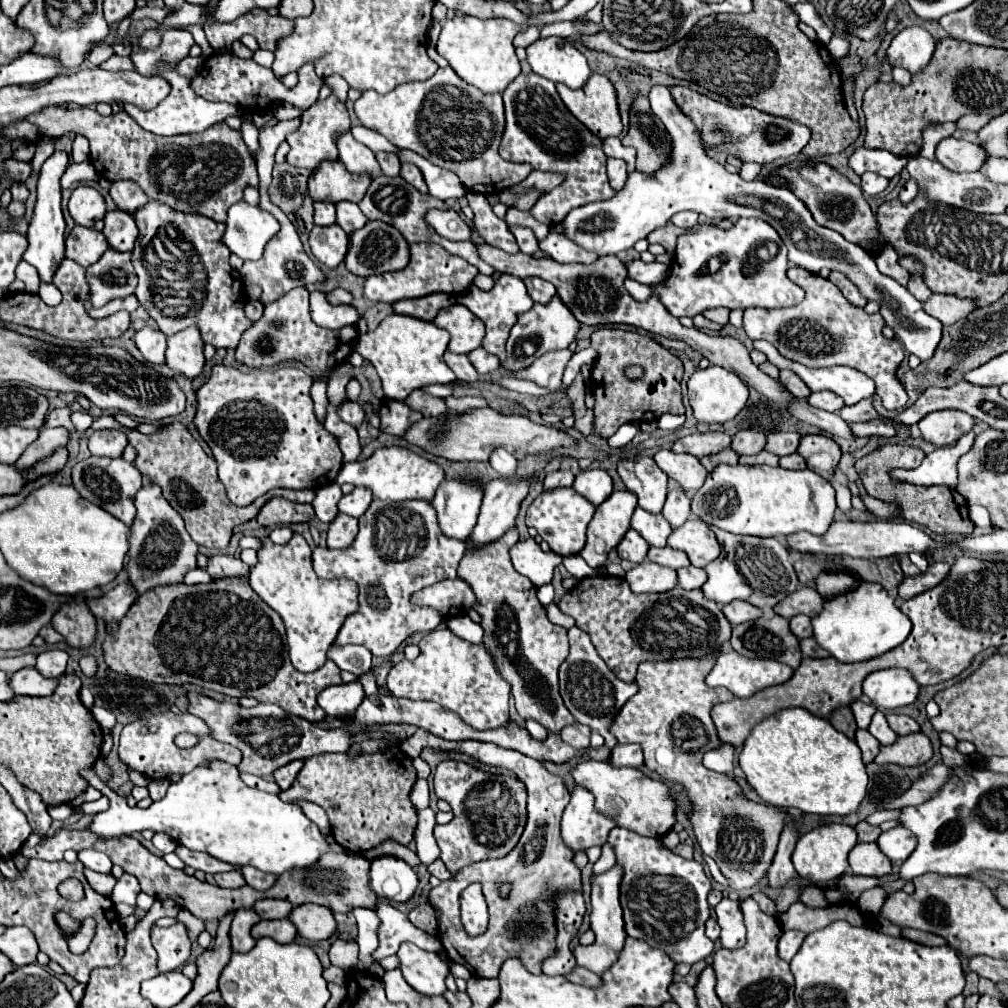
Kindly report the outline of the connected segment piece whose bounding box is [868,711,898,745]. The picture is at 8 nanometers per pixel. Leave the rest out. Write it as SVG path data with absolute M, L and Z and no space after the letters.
M876 711L876 713L874 713L874 719L872 719L868 731L870 731L882 745L892 745L892 743L898 739L898 735L890 729L890 725L888 725L888 721L886 721L886 715L884 715L882 711Z

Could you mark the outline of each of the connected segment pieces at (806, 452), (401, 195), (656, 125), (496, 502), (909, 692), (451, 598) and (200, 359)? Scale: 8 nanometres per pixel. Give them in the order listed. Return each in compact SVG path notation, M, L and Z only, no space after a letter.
M804 435L798 453L806 459L808 469L824 479L830 479L840 461L840 447L832 437L826 435Z
M380 175L376 177L366 195L362 197L362 201L358 203L362 213L368 217L368 219L378 219L378 221L384 221L384 223L390 223L394 225L404 237L408 243L420 243L420 241L426 241L426 243L438 243L442 245L448 253L454 253L454 255L466 255L468 249L470 249L470 241L468 245L466 243L452 243L452 241L446 241L442 239L426 221L424 221L424 213L432 207L438 207L438 209L446 209L446 203L440 201L440 199L434 199L432 195L424 195L420 191L416 191L412 185L408 185L402 177L386 177L386 175Z
M638 95L630 109L630 129L622 145L636 149L636 169L640 173L656 173L662 165L670 163L672 141L666 127L654 117L648 97Z
M496 479L484 487L484 501L480 507L478 523L466 541L466 551L478 551L484 545L498 541L506 531L514 529L514 519L520 509L520 501L528 493L528 483L510 483Z
M882 669L870 673L862 689L878 705L878 701L916 701L920 685L906 669Z
M456 577L438 581L414 593L414 605L428 605L432 609L438 609L438 613L442 613L442 619L446 621L446 617L466 615L470 607L478 605L478 599L474 597L470 585L466 585L466 581Z
M188 327L172 337L168 337L168 349L166 349L166 365L188 379L194 379L200 375L204 367L204 355L202 355L202 339L196 327Z

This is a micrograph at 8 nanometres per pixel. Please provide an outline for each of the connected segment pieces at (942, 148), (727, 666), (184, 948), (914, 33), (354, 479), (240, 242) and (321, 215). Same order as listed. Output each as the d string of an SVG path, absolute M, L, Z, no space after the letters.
M942 139L936 147L936 161L950 171L978 171L986 159L986 151L964 139Z
M728 651L716 659L706 677L706 685L726 687L736 697L746 699L766 687L786 683L792 673L788 665L774 659L748 659L736 651Z
M182 923L170 927L152 927L152 945L158 953L158 971L174 971L190 957L190 939Z
M906 27L902 29L888 47L888 63L892 67L902 67L910 71L910 75L920 73L934 55L936 41L922 27Z
M380 447L372 453L372 457L364 461L352 461L346 463L338 477L336 483L352 483L356 487L368 487L376 499L382 501L408 501L408 499L432 499L438 485L444 479L442 467L436 463L412 453L410 449L404 447Z
M236 203L228 209L224 243L240 259L260 259L268 239L278 233L280 225L270 213L262 213L248 203Z
M314 203L314 223L322 227L336 223L334 205L332 203Z

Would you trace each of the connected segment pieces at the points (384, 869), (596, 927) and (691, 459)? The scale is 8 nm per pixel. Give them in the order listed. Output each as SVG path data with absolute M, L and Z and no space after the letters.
M378 857L370 867L370 889L380 897L406 903L418 885L416 871L396 857Z
M614 865L610 871L598 875L592 879L592 913L590 913L590 921L592 921L592 931L596 935L596 941L588 947L574 947L574 957L578 961L580 967L602 975L604 969L610 969L610 965L614 965L614 959L618 959L624 941L626 941L626 931L624 931L624 921L622 921L622 907L618 901L618 887L620 887L620 879L622 879L622 869L618 865Z
M660 449L654 455L656 465L674 481L680 483L684 491L696 491L702 487L702 481L708 477L708 471L700 465L700 461L694 455L676 455L674 451Z

